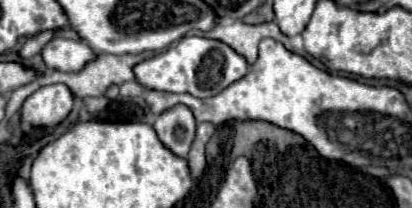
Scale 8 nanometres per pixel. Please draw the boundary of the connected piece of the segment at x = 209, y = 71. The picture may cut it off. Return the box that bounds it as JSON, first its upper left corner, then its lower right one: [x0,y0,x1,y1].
[135,36,247,98]

